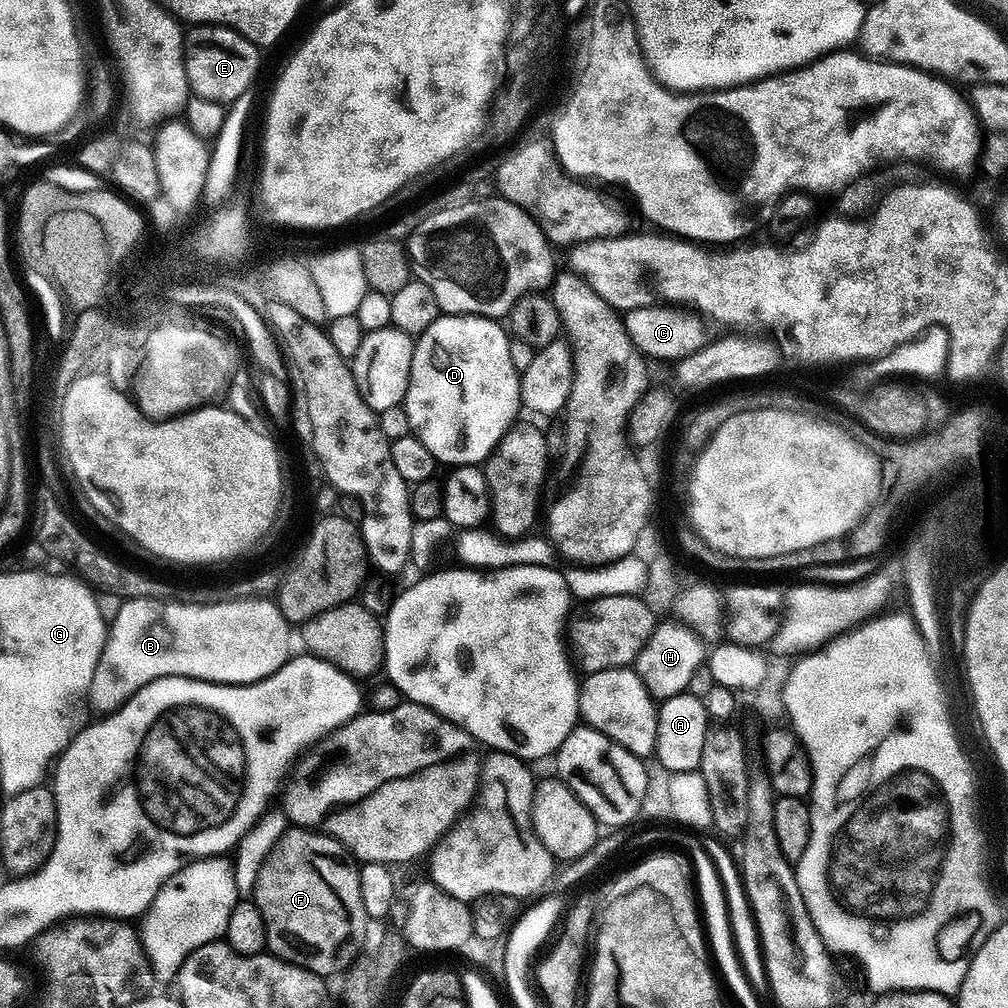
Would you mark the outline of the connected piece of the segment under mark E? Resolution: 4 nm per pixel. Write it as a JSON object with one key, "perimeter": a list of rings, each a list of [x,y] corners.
{"perimeter":[[[198,24],[195,25],[184,38],[184,65],[188,87],[195,95],[210,102],[228,106],[238,101],[239,95],[249,91],[260,72],[261,49],[245,38],[240,32],[226,28],[223,24]]]}

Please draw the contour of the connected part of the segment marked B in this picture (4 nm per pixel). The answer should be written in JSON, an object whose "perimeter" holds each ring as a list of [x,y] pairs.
{"perimeter":[[[133,596],[121,604],[124,605],[107,625],[104,649],[88,689],[88,699],[100,714],[115,712],[142,686],[163,676],[188,676],[192,680],[210,680],[213,684],[254,684],[277,672],[290,659],[288,647],[292,644],[292,636],[288,633],[288,619],[268,598],[183,604],[180,598]]]}

